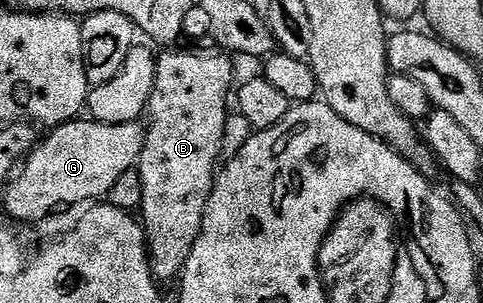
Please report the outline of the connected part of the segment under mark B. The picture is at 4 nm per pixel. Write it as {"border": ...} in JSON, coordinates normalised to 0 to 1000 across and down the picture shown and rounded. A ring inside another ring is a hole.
{"border":[[[352,158],[325,191],[321,287],[308,330],[304,409],[298,416],[300,469],[280,548],[296,604],[288,726],[300,749],[300,805],[308,815],[317,911],[333,934],[354,924],[356,914],[358,924],[373,917],[375,891],[383,884],[404,815],[404,789],[416,759],[424,686],[462,518],[460,479],[470,389],[466,343],[472,333],[476,343],[478,297],[487,281],[482,215],[464,172],[389,175],[375,158]]]}

